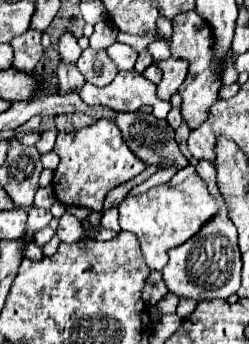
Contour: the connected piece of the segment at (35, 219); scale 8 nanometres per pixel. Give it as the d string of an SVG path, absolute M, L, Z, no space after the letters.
M31 208L29 210L29 220L27 220L27 232L37 232L41 228L45 228L49 222L51 222L53 214L49 210L43 210L43 208Z

